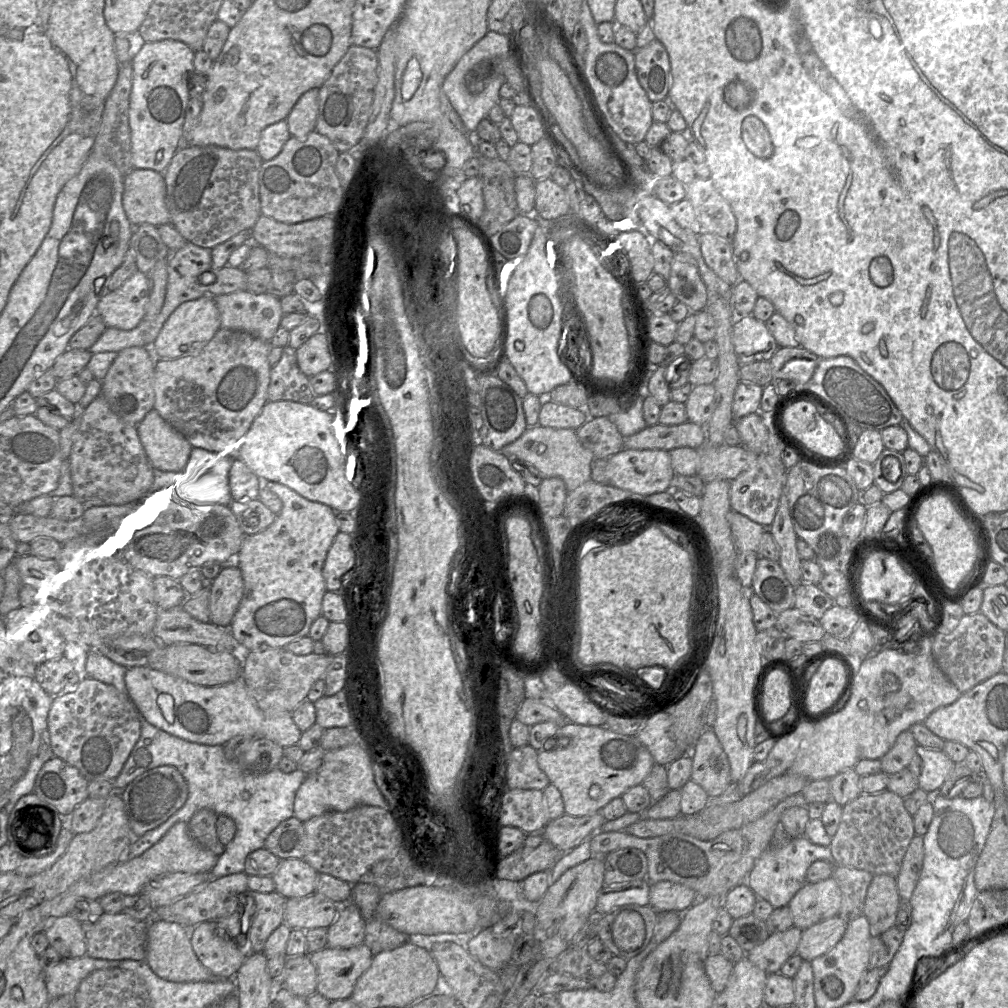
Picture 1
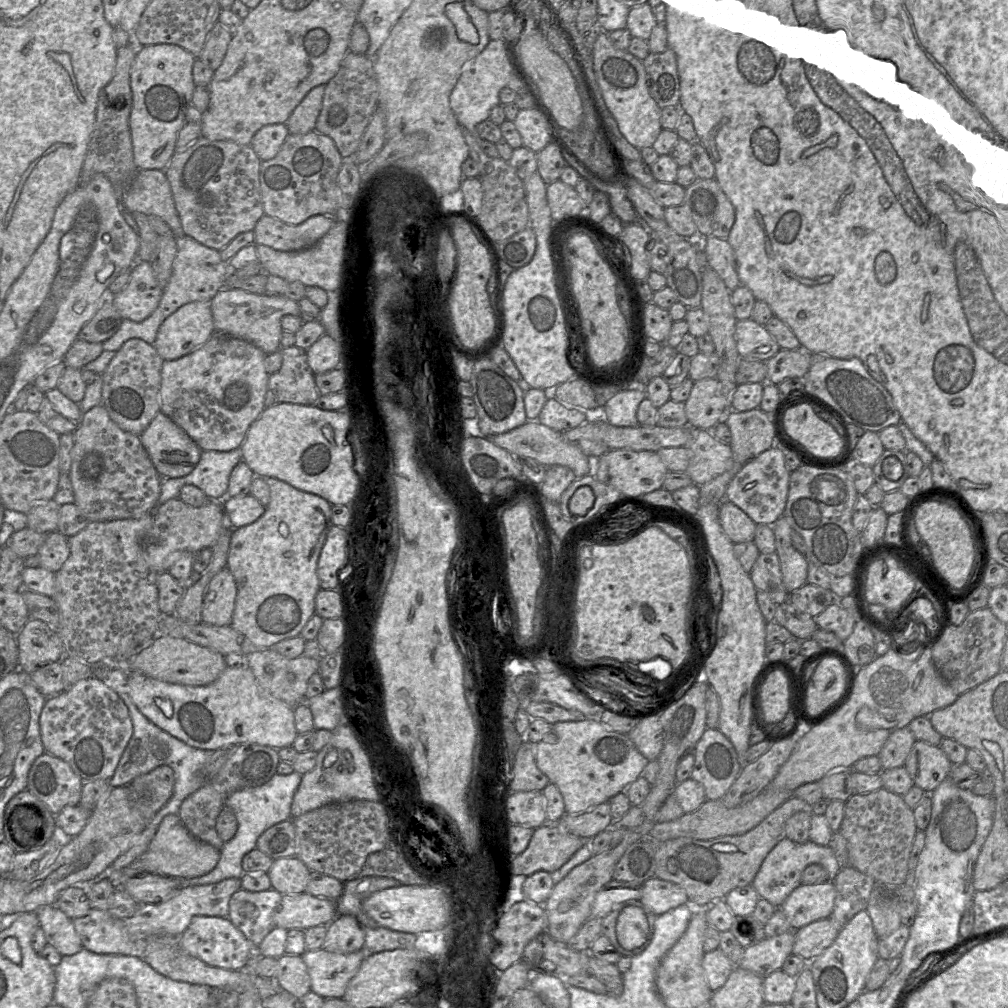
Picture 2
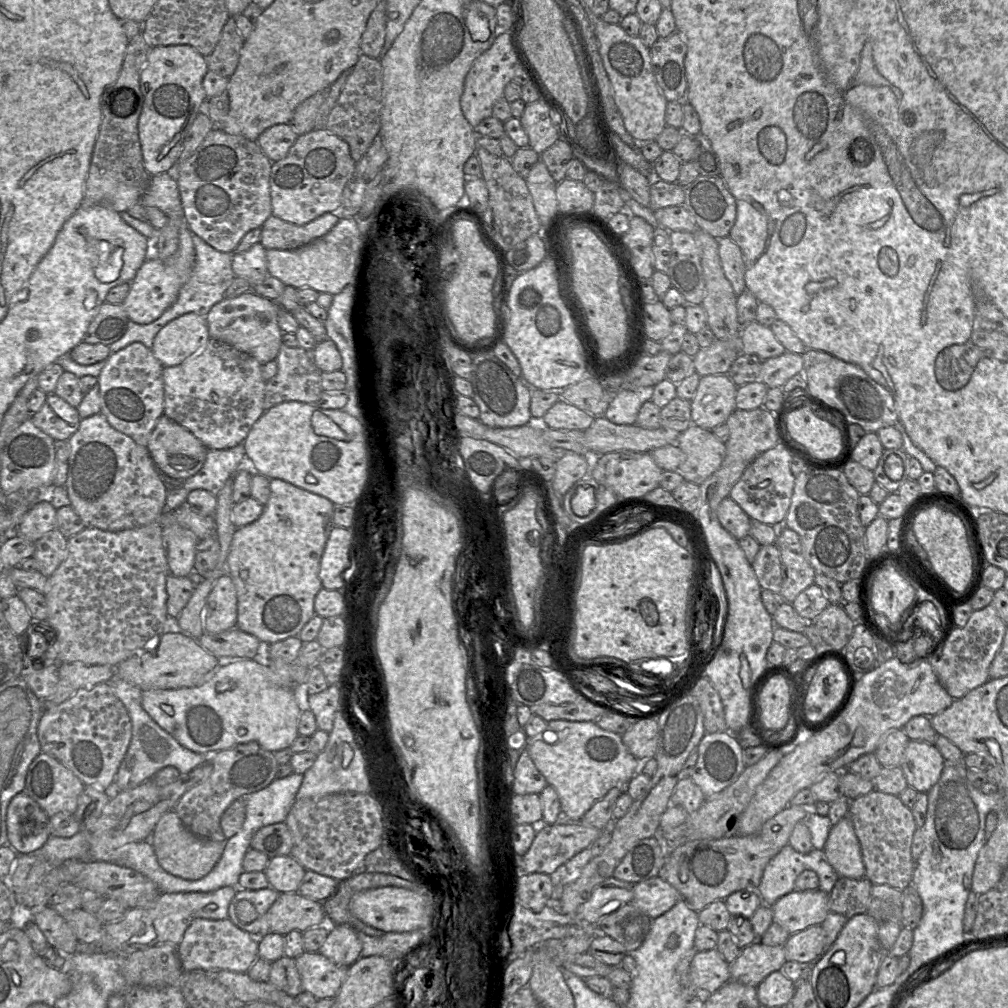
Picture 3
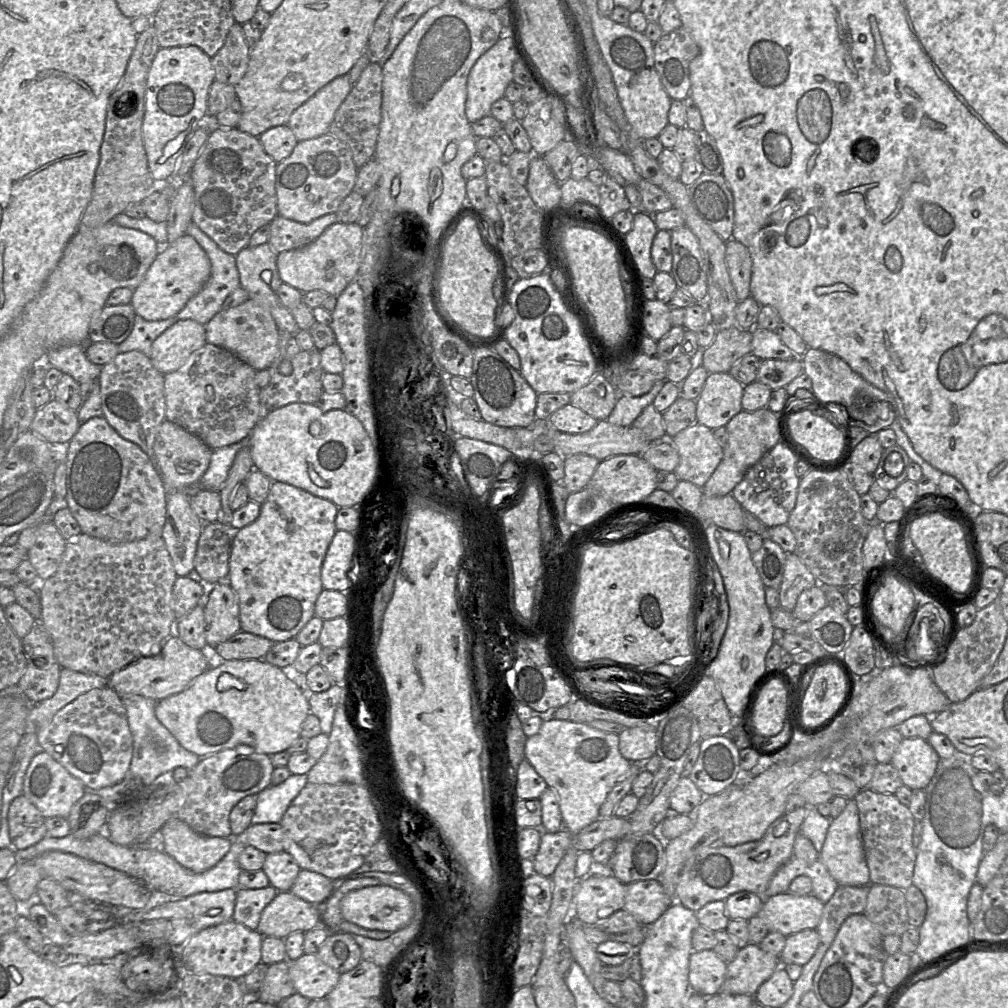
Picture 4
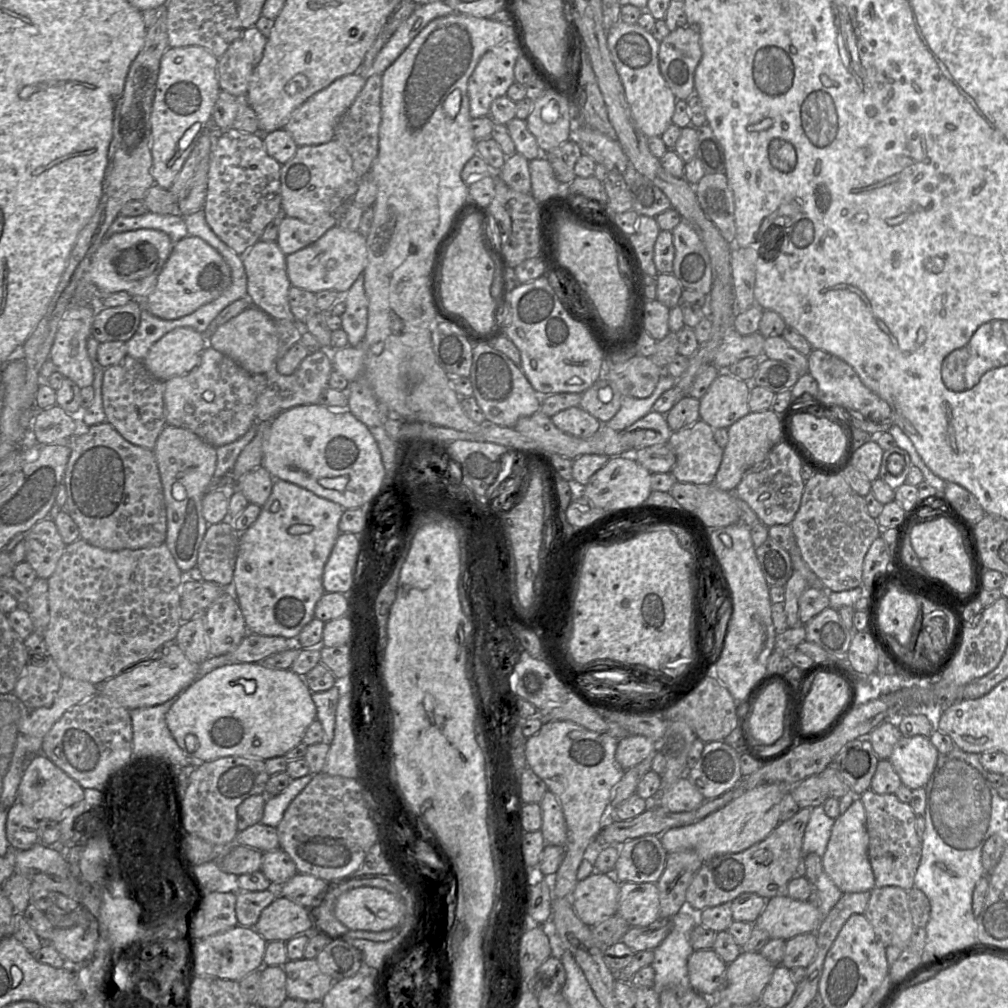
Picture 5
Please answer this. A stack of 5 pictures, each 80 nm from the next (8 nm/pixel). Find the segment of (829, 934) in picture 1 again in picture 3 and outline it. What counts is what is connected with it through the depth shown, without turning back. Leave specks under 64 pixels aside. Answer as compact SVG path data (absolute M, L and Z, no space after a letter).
M822 925L808 927L791 934L784 945L786 960L812 965L825 951L825 931Z

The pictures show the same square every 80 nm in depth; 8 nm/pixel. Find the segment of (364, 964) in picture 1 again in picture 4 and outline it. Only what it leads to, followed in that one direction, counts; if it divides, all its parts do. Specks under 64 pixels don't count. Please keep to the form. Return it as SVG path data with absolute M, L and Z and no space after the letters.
M304 953L289 961L289 976L296 993L309 1000L325 999L337 984L340 975L316 954Z

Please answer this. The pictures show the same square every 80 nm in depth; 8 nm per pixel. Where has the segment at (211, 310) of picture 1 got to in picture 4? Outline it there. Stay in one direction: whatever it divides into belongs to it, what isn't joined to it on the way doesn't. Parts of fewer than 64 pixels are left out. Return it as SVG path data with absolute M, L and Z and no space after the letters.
M179 320L152 343L150 360L163 375L177 371L207 344L205 326L194 320Z

